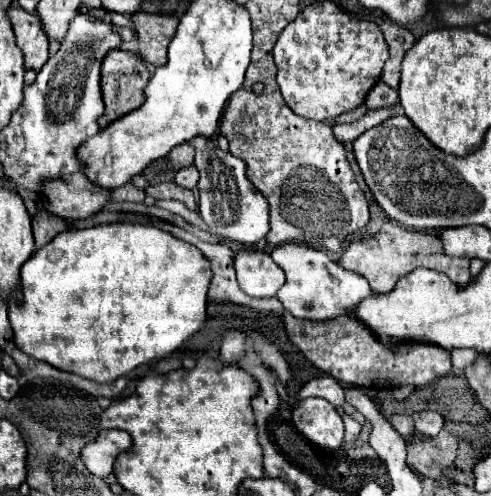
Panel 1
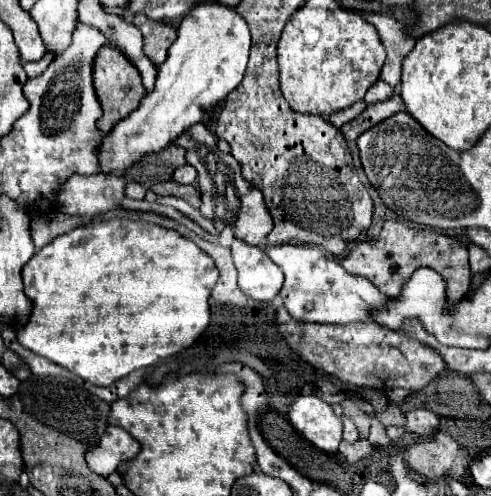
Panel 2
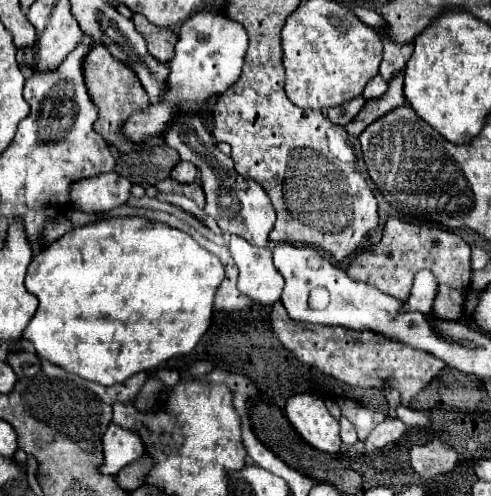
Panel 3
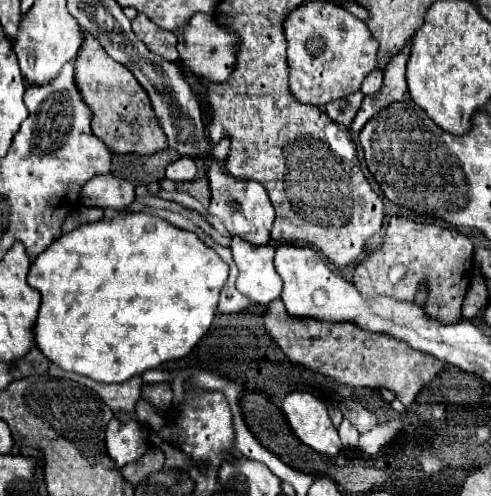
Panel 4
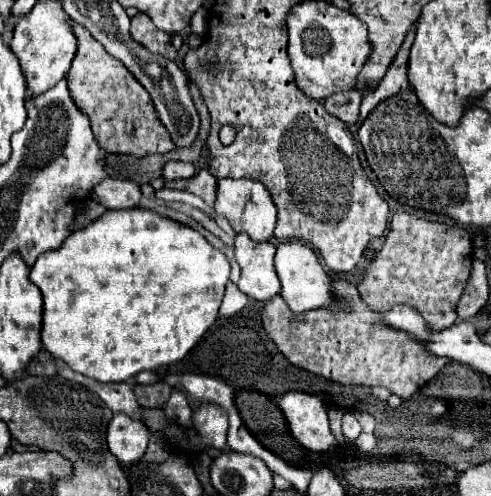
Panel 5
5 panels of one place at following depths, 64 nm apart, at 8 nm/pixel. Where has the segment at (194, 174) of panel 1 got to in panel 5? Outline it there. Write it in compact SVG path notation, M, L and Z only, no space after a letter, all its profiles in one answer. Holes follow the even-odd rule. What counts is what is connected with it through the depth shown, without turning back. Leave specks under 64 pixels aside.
M172 160L164 166L164 172L162 172L162 178L164 180L174 180L174 178L188 178L188 176L194 176L194 166L190 162L178 162L178 160Z

